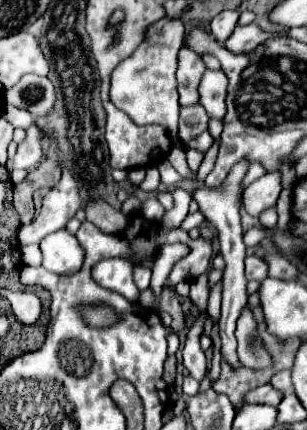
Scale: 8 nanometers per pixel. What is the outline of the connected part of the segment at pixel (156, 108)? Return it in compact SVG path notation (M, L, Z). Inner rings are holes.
M167 17L153 23L147 29L147 39L131 55L119 63L111 75L111 103L131 117L137 125L161 125L167 129L169 137L177 137L177 117L179 117L179 97L177 97L177 53L183 47L185 25L181 21L169 21ZM151 45L151 47L149 47Z

